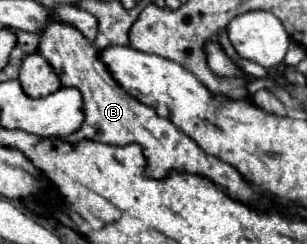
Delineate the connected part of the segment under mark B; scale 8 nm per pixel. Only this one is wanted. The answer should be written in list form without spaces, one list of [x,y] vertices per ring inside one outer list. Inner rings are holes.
[[[51,20],[43,28],[43,32],[39,32],[39,52],[53,66],[53,70],[57,70],[57,76],[61,78],[61,86],[77,86],[81,94],[85,94],[85,126],[81,126],[77,134],[67,136],[69,142],[77,142],[81,138],[89,138],[113,146],[127,146],[135,142],[143,148],[143,154],[147,158],[147,174],[153,178],[163,178],[169,170],[199,174],[213,180],[217,186],[225,188],[233,200],[245,204],[257,200],[263,208],[271,208],[267,198],[255,192],[233,166],[221,162],[215,156],[207,156],[189,136],[177,130],[171,120],[157,116],[157,112],[151,106],[141,104],[139,100],[129,96],[115,82],[109,68],[101,62],[99,50],[75,26],[59,20]]]

